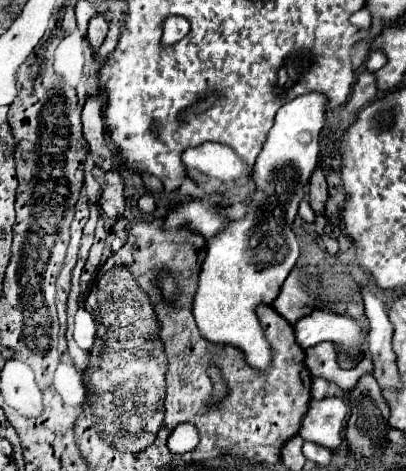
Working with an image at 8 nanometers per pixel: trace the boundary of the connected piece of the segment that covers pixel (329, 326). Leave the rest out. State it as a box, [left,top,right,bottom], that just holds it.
[294,310,364,360]

